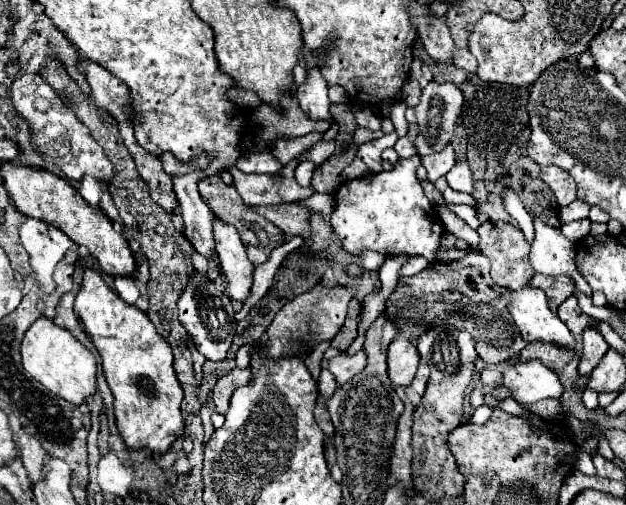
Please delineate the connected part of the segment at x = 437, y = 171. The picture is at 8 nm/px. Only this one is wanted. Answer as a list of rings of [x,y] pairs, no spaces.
[[[446,145],[440,153],[422,157],[422,163],[428,171],[428,181],[436,183],[440,177],[444,177],[456,165],[456,151],[452,145]]]

